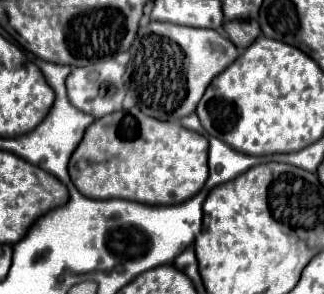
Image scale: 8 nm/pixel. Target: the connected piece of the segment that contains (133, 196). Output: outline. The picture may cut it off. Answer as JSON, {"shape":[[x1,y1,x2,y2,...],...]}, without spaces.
{"shape":[[133,107,111,115,111,125,95,121,69,161,69,175,79,193,91,199,129,199,147,205,177,205,191,199,207,181,207,149,209,141,179,123,147,117]]}

